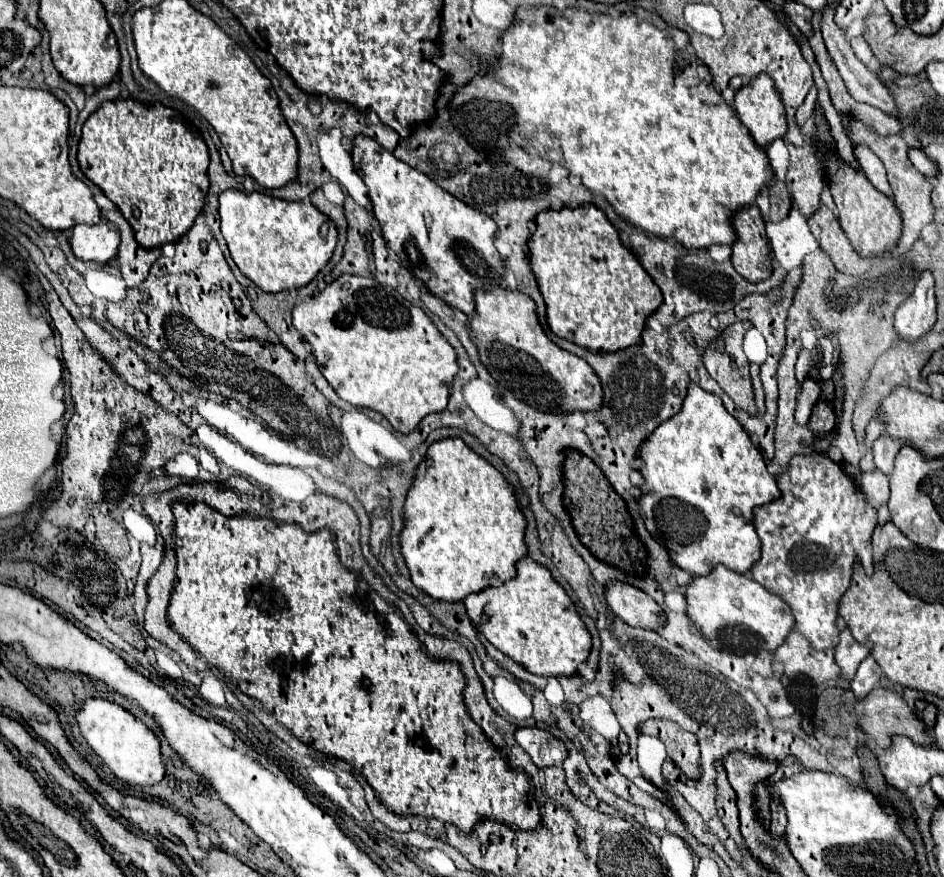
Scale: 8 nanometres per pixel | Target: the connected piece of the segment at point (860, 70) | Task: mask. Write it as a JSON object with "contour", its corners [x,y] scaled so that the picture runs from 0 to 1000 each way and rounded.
{"contour":[[[877,10],[877,15],[875,15],[873,22],[871,22],[871,40],[873,40],[873,49],[875,49],[875,54],[877,54],[879,65],[883,67],[883,72],[886,72],[886,76],[888,76],[888,83],[890,83],[890,88],[892,88],[894,95],[896,95],[898,106],[900,106],[909,117],[919,117],[919,120],[924,120],[924,122],[934,124],[934,127],[941,129],[941,131],[947,131],[947,129],[949,129],[949,120],[947,120],[947,115],[945,115],[945,111],[943,111],[939,97],[928,88],[928,83],[919,81],[917,74],[913,74],[913,72],[907,67],[907,63],[905,63],[905,58],[903,58],[903,54],[900,54],[896,40],[894,40],[894,35],[888,33],[886,26],[883,26],[883,13],[881,13],[881,10]]]}

